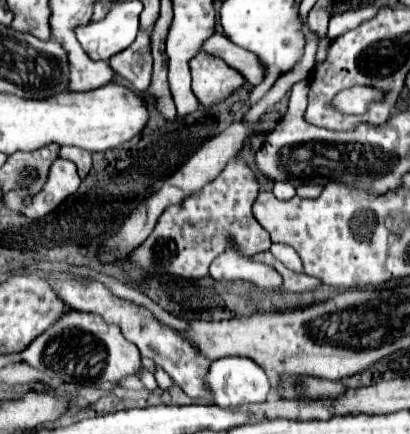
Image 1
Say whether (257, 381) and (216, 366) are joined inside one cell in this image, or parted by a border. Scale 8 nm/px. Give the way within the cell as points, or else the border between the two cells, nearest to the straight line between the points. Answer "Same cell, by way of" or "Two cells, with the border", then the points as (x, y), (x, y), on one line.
Same cell, by way of (246, 371)

